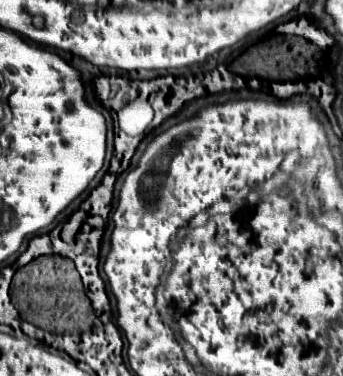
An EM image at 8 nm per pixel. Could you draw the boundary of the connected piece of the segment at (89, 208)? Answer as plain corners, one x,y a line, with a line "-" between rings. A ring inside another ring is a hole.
115,159
110,161
110,168
108,170
108,173
104,176
101,184
93,189
89,195
89,197
81,203
80,208
86,211
90,215
99,215
101,216
104,220
107,220
111,210
112,210
112,198
113,198
113,190
114,190
114,185
116,182
117,177
124,172
128,167
129,167
130,162
128,162
128,166
126,168
122,168
122,162
117,161

